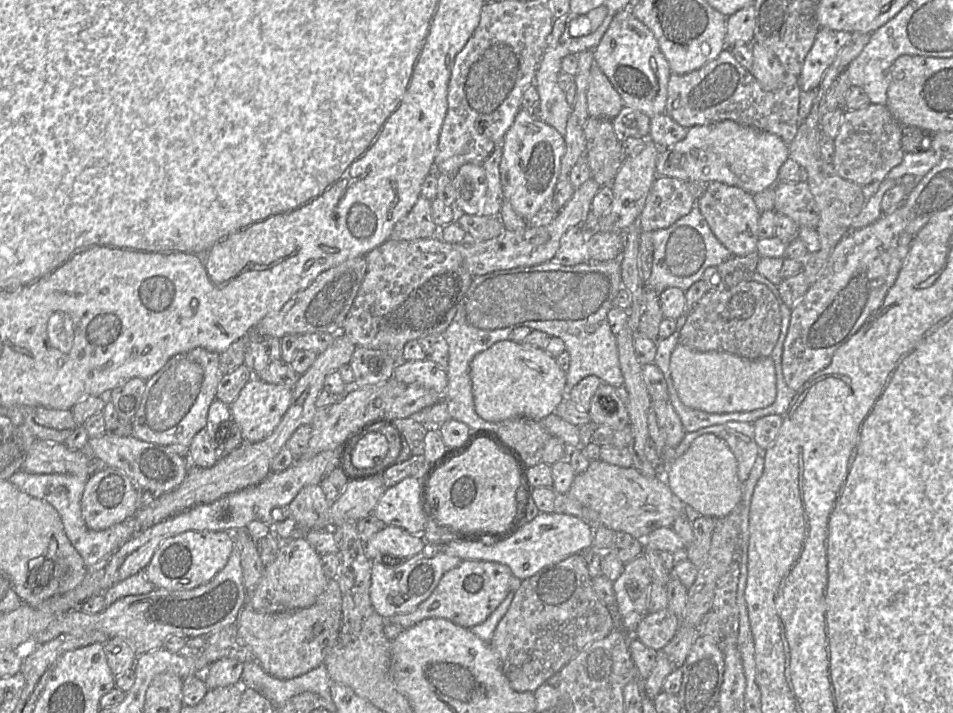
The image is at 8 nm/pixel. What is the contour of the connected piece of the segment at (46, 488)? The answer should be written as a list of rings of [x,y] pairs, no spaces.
[[[20,470],[8,480],[22,492],[48,502],[57,510],[66,536],[89,568],[104,566],[128,540],[141,530],[135,525],[135,520],[127,520],[101,531],[89,529],[81,513],[81,498],[88,478],[65,474],[35,474]]]

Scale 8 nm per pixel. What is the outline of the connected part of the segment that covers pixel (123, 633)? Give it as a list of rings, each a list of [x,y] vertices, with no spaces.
[[[234,545],[234,550],[226,566],[205,584],[188,590],[154,589],[145,594],[125,596],[108,605],[102,612],[95,614],[86,613],[78,607],[57,615],[44,631],[30,640],[43,644],[61,634],[90,633],[98,630],[104,632],[109,638],[123,638],[132,645],[137,655],[141,655],[162,648],[166,639],[171,635],[181,635],[183,637],[210,636],[227,626],[236,625],[240,612],[246,603],[247,593],[244,585],[240,552]]]

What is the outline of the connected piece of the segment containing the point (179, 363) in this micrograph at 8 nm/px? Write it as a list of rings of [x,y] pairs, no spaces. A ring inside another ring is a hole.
[[[196,347],[171,357],[163,368],[146,381],[140,406],[132,419],[132,437],[161,446],[170,445],[175,453],[188,458],[194,436],[206,427],[210,405],[216,399],[218,384],[224,376],[219,363],[220,354]]]

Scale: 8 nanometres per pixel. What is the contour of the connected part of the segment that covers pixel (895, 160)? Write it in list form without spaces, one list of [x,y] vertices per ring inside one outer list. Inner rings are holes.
[[[868,104],[858,110],[845,110],[839,132],[834,139],[835,153],[833,167],[837,174],[861,186],[883,181],[889,171],[899,165],[905,152],[901,146],[902,125],[894,118],[886,105]]]

